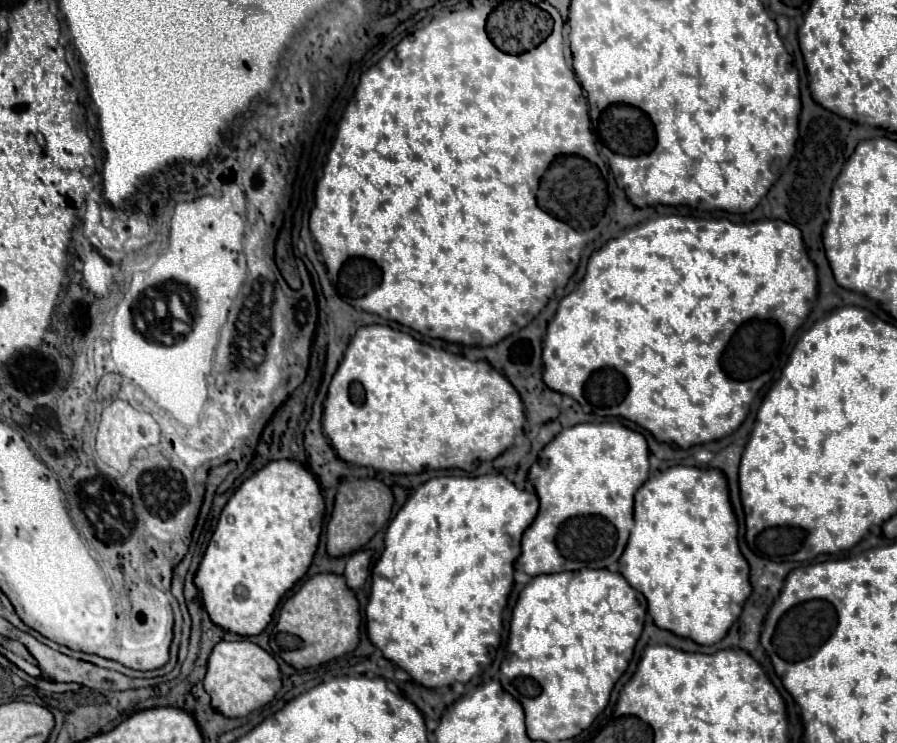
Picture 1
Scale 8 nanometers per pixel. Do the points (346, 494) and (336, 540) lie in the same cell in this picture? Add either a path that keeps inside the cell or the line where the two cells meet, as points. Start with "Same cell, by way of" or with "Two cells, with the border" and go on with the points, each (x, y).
Same cell, by way of (344, 520)

